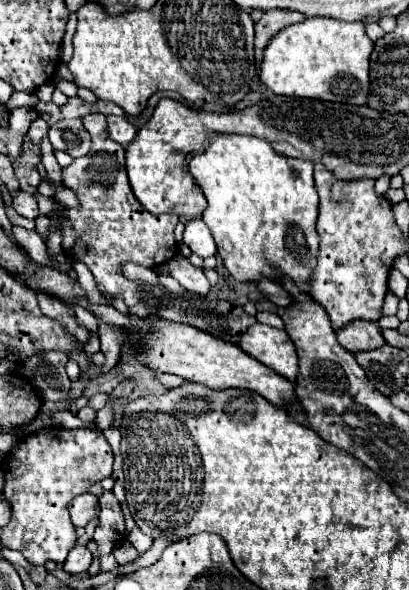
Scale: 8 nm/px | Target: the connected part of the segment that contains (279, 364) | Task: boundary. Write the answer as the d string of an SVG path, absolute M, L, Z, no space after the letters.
M256 323L248 327L248 331L240 339L240 349L250 357L258 359L266 367L274 369L276 373L284 375L286 379L294 381L298 373L298 359L296 349L282 329L274 329L270 325Z

